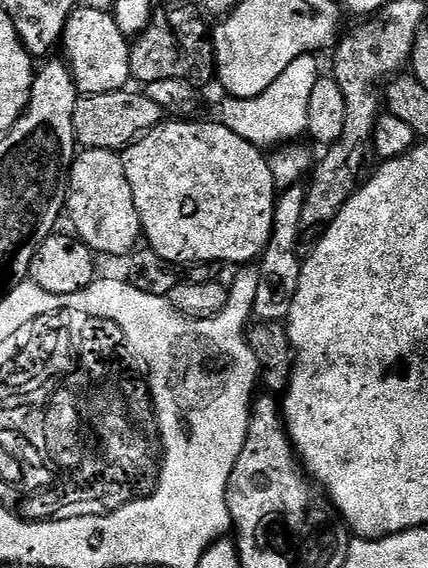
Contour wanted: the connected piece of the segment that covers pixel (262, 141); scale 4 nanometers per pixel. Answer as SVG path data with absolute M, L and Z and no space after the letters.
M313 54L295 58L295 62L291 62L291 66L287 66L287 70L283 70L283 74L279 74L279 78L275 78L275 82L271 82L271 86L267 86L267 90L255 98L226 99L220 119L232 132L239 134L239 138L265 150L300 141L309 131L307 101L311 99L311 90L315 90L315 82L319 78L317 59Z

